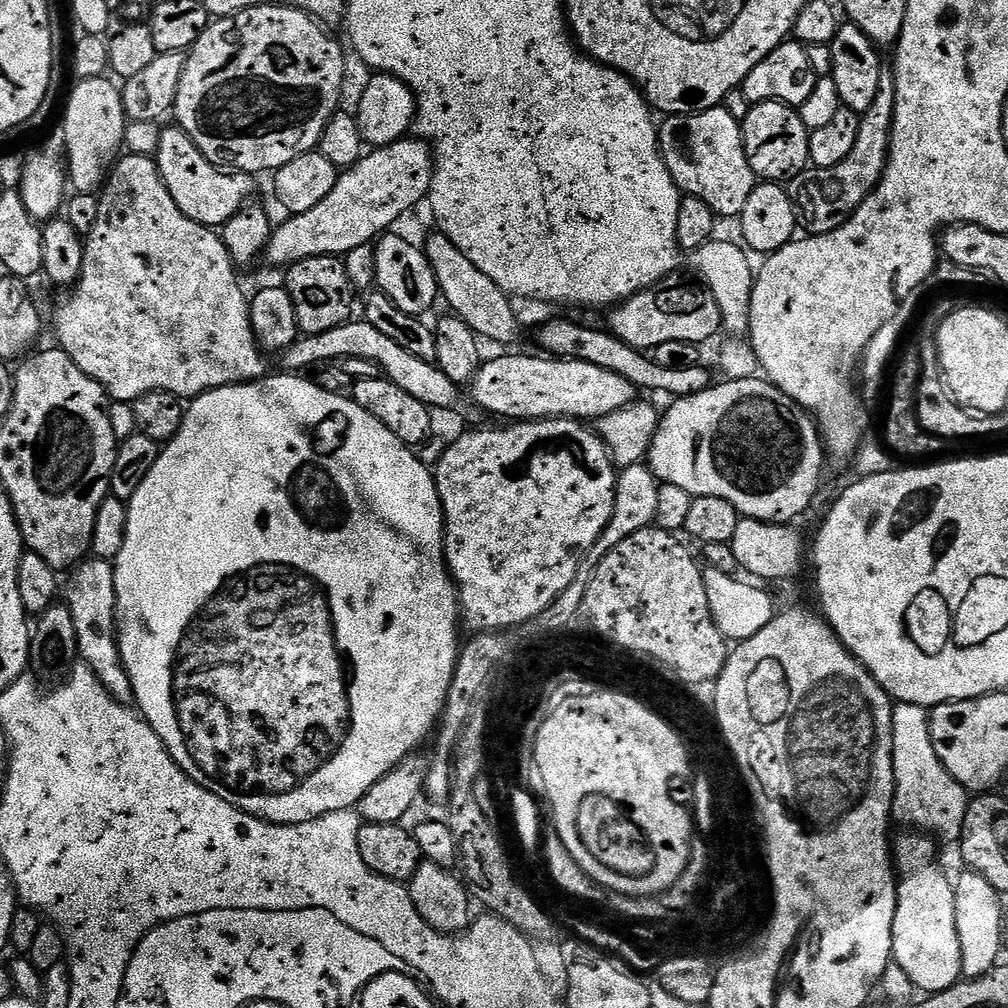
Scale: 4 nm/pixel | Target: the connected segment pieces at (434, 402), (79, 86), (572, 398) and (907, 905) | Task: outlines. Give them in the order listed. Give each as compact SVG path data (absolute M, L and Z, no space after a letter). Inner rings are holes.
M353 318L347 324L338 326L334 330L326 330L322 334L313 336L301 335L292 345L282 353L282 360L289 373L300 374L303 368L312 368L323 360L349 360L350 358L366 358L366 362L374 362L380 367L381 373L398 390L406 390L413 398L418 398L433 410L445 408L448 412L460 412L464 408L464 396L461 385L455 384L431 360L423 360L415 354L410 354L405 347L398 346L390 340L389 335L382 334L376 326L367 323L364 318Z
M106 76L83 78L77 81L70 94L62 132L68 152L66 168L68 180L77 195L97 195L109 170L123 147L128 119L124 110L123 93Z
M500 356L497 360L485 359L470 383L473 398L486 411L493 412L496 416L505 416L503 419L508 422L549 418L595 422L601 420L606 414L614 414L614 410L622 410L637 399L637 388L630 382L626 382L626 378L618 378L618 374L610 370L590 366L590 362L581 360L558 360L540 356Z
M912 834L916 836L900 836L895 837L894 840L894 867L899 873L898 883L896 885L896 913L894 914L894 930L892 931L892 958L894 963L898 966L902 966L902 970L906 970L906 974L910 978L913 989L924 991L924 994L935 994L938 992L944 992L946 989L952 987L961 979L960 970L960 952L959 952L959 940L958 940L958 927L955 925L955 890L953 888L953 881L948 880L948 876L942 869L936 865L936 848L937 845L933 843L927 835L924 834Z

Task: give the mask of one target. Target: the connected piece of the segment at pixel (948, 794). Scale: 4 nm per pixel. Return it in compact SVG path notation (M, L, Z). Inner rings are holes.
M897 703L893 707L896 779L894 816L904 824L913 824L916 827L913 829L931 834L937 841L956 842L964 829L970 793L948 773L938 753L934 751L934 742L930 742L929 715L929 709L923 708L921 704Z

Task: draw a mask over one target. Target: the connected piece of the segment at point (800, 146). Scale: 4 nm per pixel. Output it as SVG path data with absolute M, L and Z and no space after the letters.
M777 100L751 105L742 122L742 131L746 158L757 181L783 185L798 178L798 174L802 174L804 169L809 167L810 130L802 122L799 111L793 105L783 104Z

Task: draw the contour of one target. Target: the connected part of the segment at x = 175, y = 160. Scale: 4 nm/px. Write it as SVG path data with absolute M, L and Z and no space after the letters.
M179 126L171 127L161 127L154 153L162 182L166 190L170 190L170 198L174 198L174 206L178 206L186 218L207 228L219 229L249 203L253 177L246 172L225 170L211 164Z

